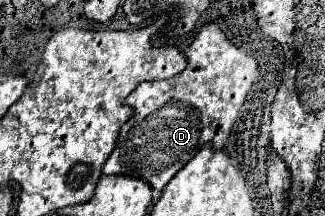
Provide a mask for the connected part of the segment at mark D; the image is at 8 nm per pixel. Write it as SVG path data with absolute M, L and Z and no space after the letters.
M215 23L199 31L185 57L187 67L181 75L167 81L139 83L125 99L133 107L133 115L121 127L115 149L105 161L103 175L145 179L155 191L161 191L203 145L209 143L213 149L225 145L247 91L259 75L257 61L235 47Z

